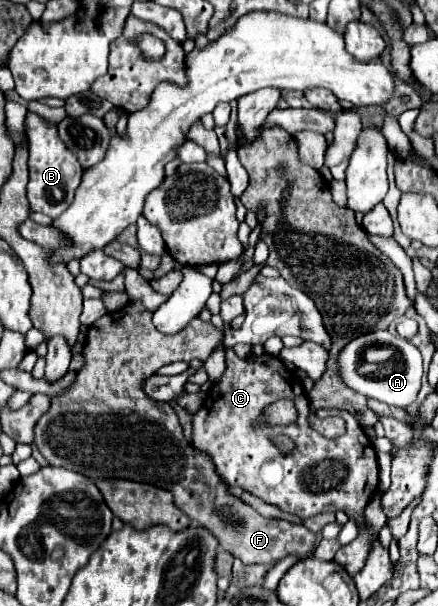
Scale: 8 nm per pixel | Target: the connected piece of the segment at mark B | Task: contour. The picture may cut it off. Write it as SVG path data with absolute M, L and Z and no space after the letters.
M29 113L27 121L27 137L29 137L29 183L27 183L27 199L31 211L39 211L57 219L73 201L75 189L81 183L83 167L77 157L67 149L67 145L59 139L57 125L45 121L37 113Z

